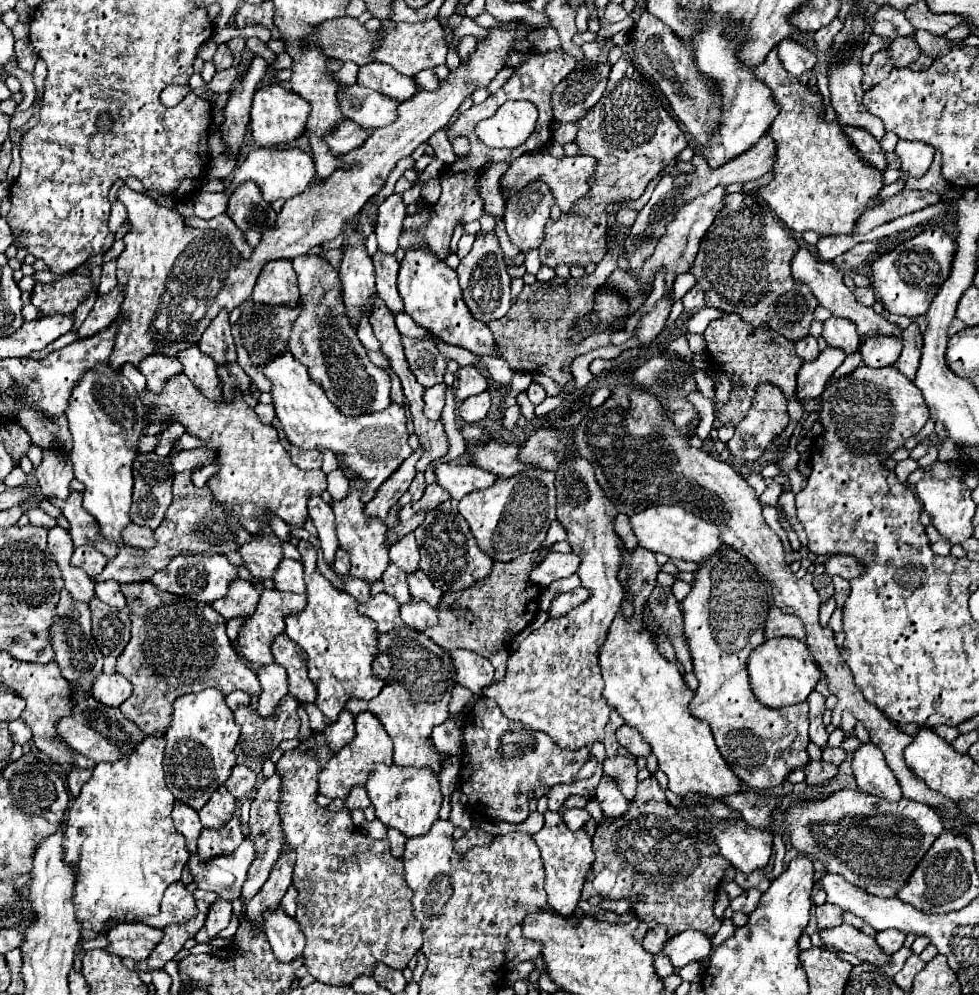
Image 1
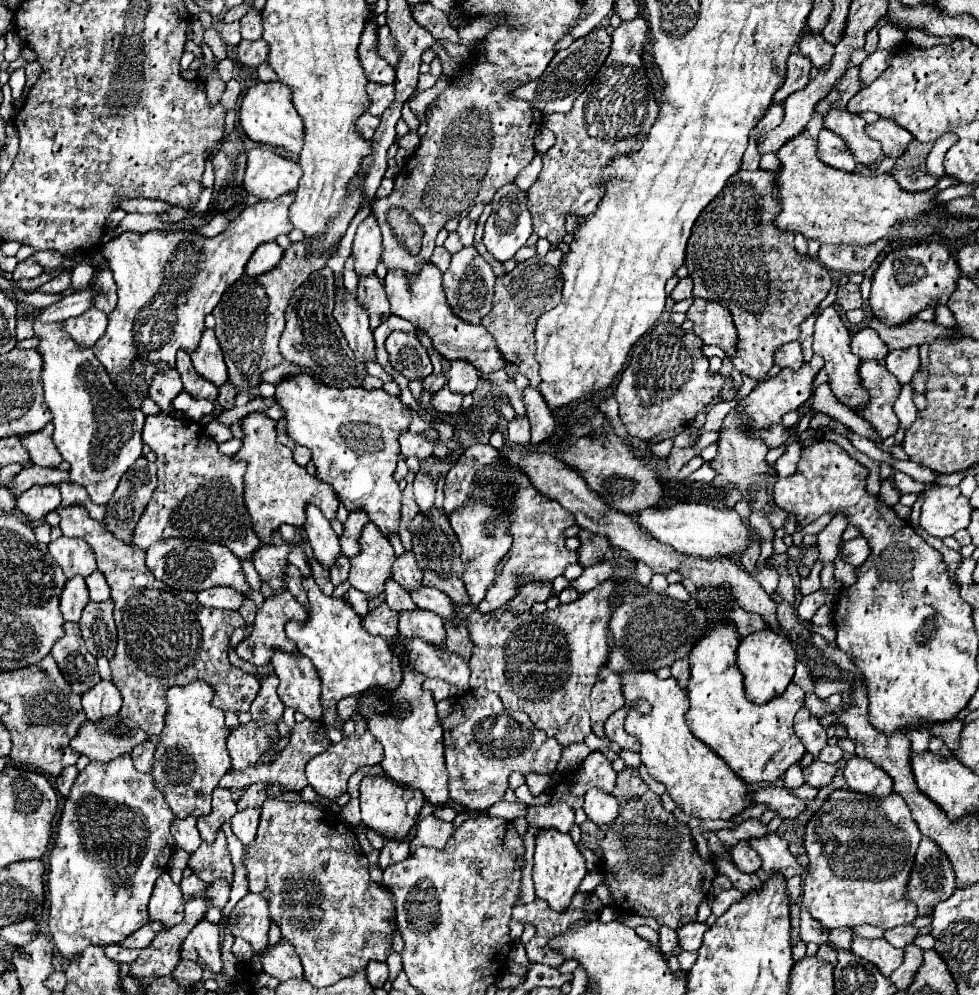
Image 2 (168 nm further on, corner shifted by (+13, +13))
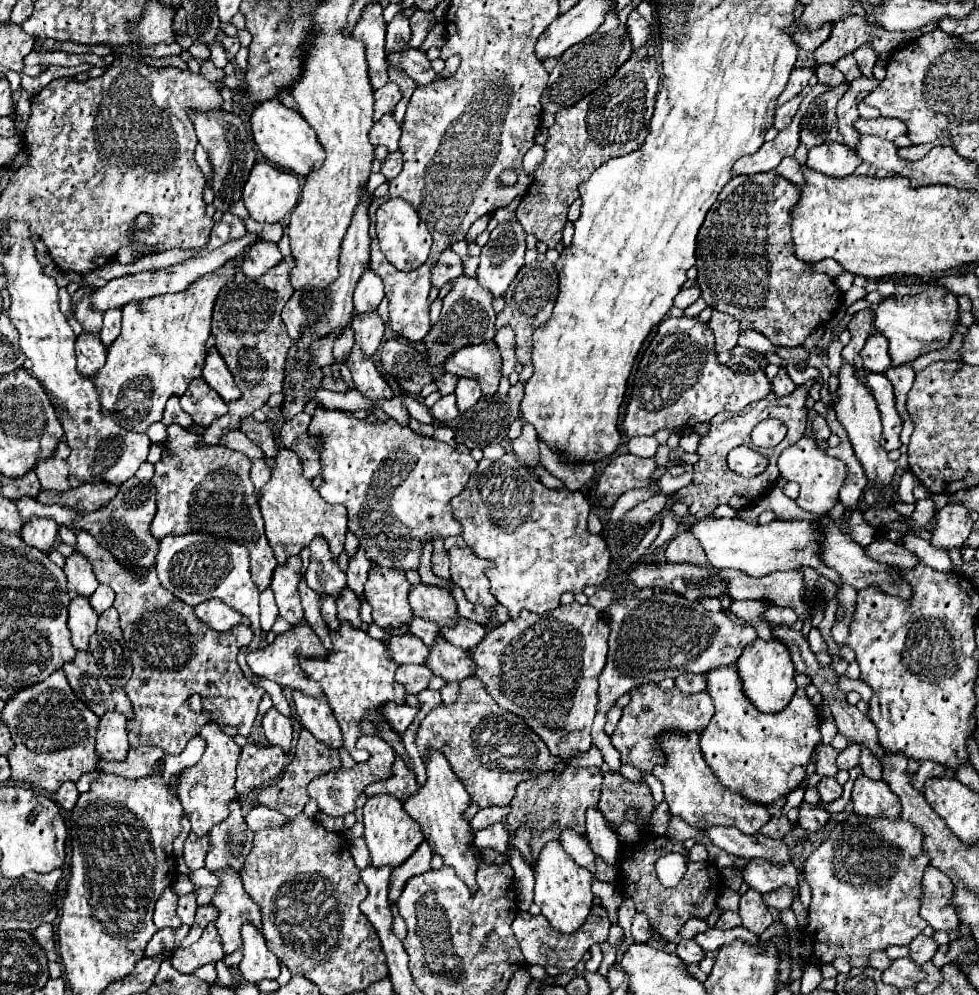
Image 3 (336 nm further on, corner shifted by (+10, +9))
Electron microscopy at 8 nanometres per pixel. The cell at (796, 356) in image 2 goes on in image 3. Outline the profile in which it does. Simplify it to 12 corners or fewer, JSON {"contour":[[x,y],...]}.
{"contour":[[780,368],[772,380],[776,396],[788,396],[796,390],[788,372]]}

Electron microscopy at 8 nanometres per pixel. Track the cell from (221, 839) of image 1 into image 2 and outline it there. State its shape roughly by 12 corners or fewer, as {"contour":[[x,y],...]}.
{"contour":[[223,830],[215,842],[189,856],[189,868],[203,882],[233,878]]}

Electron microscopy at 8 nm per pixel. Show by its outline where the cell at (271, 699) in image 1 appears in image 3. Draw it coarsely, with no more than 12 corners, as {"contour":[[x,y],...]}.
{"contour":[[276,708],[262,718],[270,746],[292,748],[292,722]]}

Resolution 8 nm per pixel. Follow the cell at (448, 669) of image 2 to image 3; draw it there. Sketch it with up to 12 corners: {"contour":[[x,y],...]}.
{"contour":[[398,666],[396,682],[406,692],[426,690],[432,670],[428,666]]}

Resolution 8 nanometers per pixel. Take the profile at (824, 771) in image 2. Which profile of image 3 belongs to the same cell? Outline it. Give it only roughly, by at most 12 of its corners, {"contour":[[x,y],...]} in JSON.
{"contour":[[834,778],[818,784],[822,804],[842,796],[842,786]]}

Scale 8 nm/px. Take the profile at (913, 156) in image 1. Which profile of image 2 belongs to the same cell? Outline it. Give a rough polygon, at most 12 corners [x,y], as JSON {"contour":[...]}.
{"contour":[[889,120],[869,124],[867,132],[891,158],[903,156],[915,140]]}

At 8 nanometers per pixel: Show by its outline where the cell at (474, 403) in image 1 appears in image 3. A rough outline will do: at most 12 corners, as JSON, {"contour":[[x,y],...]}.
{"contour":[[442,396],[432,408],[432,416],[450,422],[458,416],[456,396]]}

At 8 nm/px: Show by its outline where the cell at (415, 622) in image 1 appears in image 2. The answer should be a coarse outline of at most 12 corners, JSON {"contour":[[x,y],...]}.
{"contour":[[423,608],[399,612],[399,634],[445,644],[443,618]]}

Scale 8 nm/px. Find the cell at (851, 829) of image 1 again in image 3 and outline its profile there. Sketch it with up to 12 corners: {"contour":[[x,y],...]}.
{"contour":[[850,812],[804,862],[802,960],[908,946],[930,860],[906,820]]}

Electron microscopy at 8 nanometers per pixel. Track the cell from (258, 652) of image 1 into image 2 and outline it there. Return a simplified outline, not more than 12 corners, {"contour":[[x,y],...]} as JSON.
{"contour":[[287,590],[257,608],[253,630],[235,652],[255,664],[273,648],[297,652],[285,636],[287,620],[305,620],[305,608]]}

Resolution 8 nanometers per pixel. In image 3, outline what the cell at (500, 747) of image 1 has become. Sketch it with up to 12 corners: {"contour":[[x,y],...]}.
{"contour":[[474,676],[416,732],[478,808],[560,762]]}

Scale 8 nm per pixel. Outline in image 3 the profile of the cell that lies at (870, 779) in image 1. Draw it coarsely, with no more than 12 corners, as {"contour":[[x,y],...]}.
{"contour":[[860,776],[852,810],[868,818],[900,818],[886,782]]}

